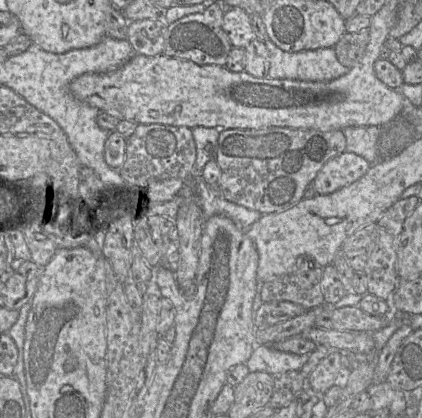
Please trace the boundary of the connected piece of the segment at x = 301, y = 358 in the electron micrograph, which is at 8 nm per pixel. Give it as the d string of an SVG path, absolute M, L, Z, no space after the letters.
M257 345L245 364L250 373L266 372L276 376L293 370L299 371L309 356L279 351L272 345Z

